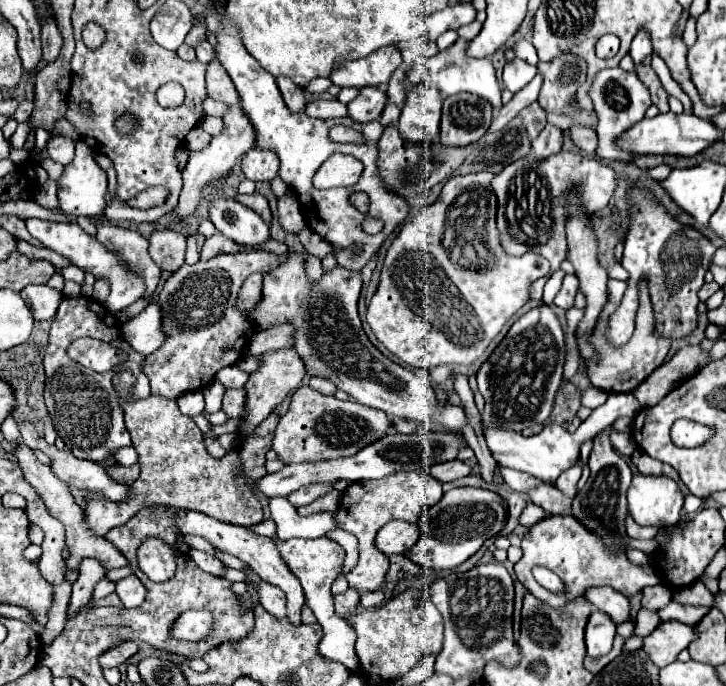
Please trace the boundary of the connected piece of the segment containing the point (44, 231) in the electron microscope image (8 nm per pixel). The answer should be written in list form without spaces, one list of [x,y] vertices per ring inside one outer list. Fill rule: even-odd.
[[[26,219],[26,227],[30,231],[32,237],[36,237],[38,241],[42,241],[48,249],[64,255],[72,265],[80,267],[86,273],[92,273],[96,279],[106,279],[110,285],[110,295],[108,295],[108,311],[120,311],[128,305],[132,305],[134,301],[142,299],[146,295],[146,283],[142,279],[140,273],[128,269],[118,257],[116,253],[112,253],[110,249],[106,249],[96,237],[88,235],[78,223],[52,223],[52,221],[42,221],[42,219]]]

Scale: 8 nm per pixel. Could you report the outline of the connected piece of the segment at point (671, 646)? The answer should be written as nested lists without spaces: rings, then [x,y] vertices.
[[[666,621],[666,623],[660,623],[648,637],[644,637],[642,649],[648,653],[654,665],[664,667],[676,661],[678,653],[686,649],[694,641],[694,637],[696,633],[692,625],[684,625],[678,621]]]

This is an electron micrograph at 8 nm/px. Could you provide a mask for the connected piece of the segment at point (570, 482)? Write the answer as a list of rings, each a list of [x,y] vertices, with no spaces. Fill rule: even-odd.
[[[578,459],[578,461],[572,465],[572,469],[568,467],[566,471],[560,473],[556,487],[558,487],[562,493],[566,493],[566,495],[576,495],[576,483],[578,483],[580,475],[582,475],[582,461]]]

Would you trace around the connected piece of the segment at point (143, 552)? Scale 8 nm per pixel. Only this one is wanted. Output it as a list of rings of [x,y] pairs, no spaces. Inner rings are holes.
[[[148,537],[138,547],[137,561],[140,571],[152,581],[168,581],[176,573],[176,553],[188,553],[188,545],[176,541],[174,545],[164,543],[158,537]]]

